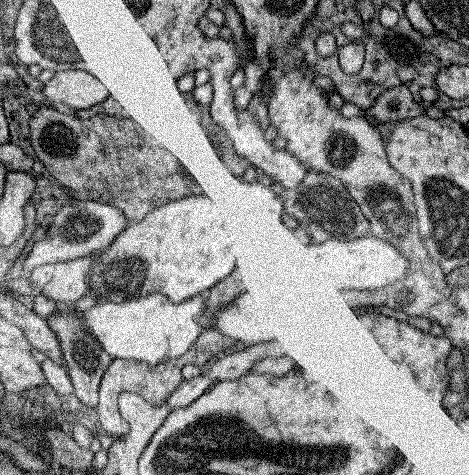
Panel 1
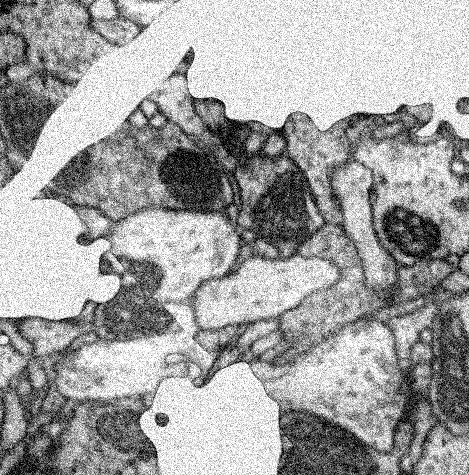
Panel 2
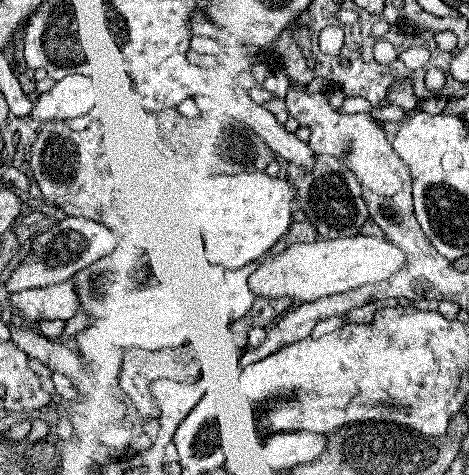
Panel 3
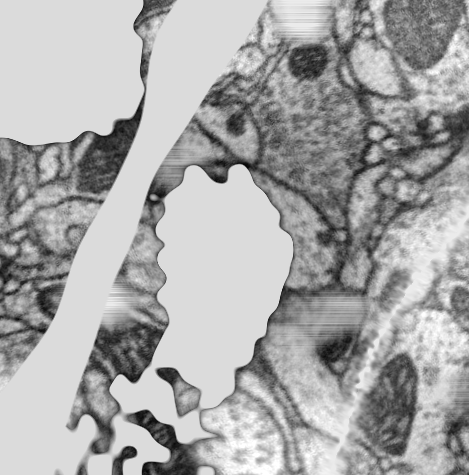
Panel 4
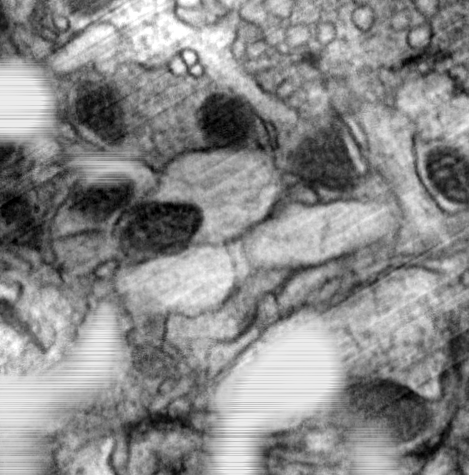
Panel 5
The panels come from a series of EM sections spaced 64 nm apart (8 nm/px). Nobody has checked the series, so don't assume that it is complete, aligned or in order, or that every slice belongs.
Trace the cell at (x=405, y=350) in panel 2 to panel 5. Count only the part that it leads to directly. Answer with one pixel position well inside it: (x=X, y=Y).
(x=450, y=268)

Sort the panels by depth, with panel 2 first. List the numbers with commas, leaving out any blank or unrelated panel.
2, 5, 3, 1, 4

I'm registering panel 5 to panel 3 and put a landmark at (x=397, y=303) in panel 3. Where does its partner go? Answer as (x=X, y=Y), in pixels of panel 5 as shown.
(x=399, y=262)

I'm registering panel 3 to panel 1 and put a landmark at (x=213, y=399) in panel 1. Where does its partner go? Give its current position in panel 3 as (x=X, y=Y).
(x=280, y=359)

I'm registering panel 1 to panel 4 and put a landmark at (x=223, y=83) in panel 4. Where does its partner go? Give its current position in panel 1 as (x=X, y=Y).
(x=31, y=222)

